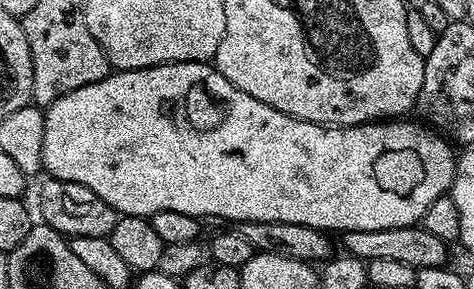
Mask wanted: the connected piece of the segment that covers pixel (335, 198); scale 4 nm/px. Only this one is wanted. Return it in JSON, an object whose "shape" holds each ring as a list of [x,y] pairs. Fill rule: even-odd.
{"shape":[[[196,60],[157,64],[154,68],[110,71],[99,82],[91,82],[87,86],[79,86],[79,90],[71,90],[71,94],[63,94],[54,104],[48,105],[44,113],[42,169],[52,179],[79,182],[95,190],[95,194],[99,194],[99,198],[103,198],[103,202],[107,202],[107,206],[114,208],[121,216],[148,218],[159,210],[179,210],[179,214],[191,214],[198,218],[218,216],[221,220],[237,220],[236,222],[295,222],[299,226],[319,228],[330,234],[344,234],[355,230],[387,230],[411,226],[421,221],[423,214],[427,214],[427,206],[431,206],[431,202],[452,189],[453,175],[457,169],[457,156],[452,152],[454,149],[450,141],[428,126],[420,123],[374,122],[356,124],[350,128],[330,128],[327,124],[303,122],[259,102],[259,98],[251,98],[251,94],[243,94],[243,90],[231,86],[231,82],[227,82],[227,78],[223,78],[223,74],[212,63]]]}

